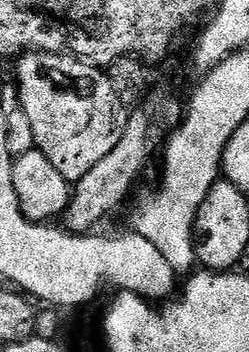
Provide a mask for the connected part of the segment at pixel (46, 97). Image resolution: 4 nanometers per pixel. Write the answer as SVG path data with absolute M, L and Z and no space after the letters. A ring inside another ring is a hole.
M33 51L23 54L18 64L16 73L20 76L20 102L34 131L35 148L44 153L50 163L54 163L54 167L69 183L81 181L90 175L90 171L94 171L94 167L98 167L98 163L102 163L102 159L106 159L106 155L110 155L110 151L114 151L114 147L118 147L130 116L125 101L120 98L111 76L103 68L67 53Z

